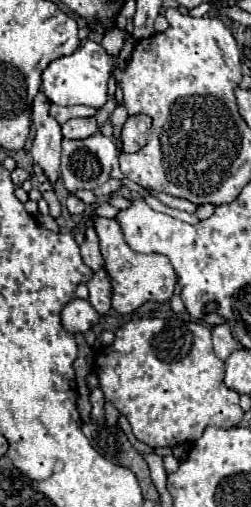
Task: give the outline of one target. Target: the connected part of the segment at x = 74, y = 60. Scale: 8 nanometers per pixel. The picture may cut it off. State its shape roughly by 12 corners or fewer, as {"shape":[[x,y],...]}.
{"shape":[[87,40],[43,70],[57,106],[101,108],[115,58]]}

